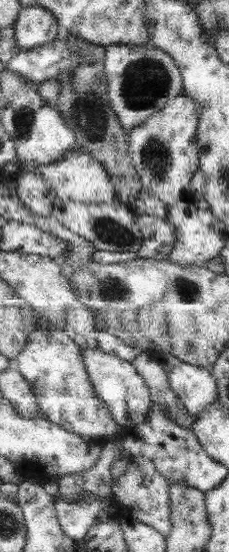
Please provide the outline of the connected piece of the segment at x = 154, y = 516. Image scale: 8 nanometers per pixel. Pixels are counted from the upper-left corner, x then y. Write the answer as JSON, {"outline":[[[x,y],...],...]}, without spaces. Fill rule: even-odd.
{"outline":[[[133,457],[129,460],[126,472],[112,484],[111,494],[122,505],[131,508],[131,517],[151,525],[161,534],[168,536],[174,529],[174,522],[171,521],[170,484],[170,481],[155,467],[154,461],[146,457]]]}

